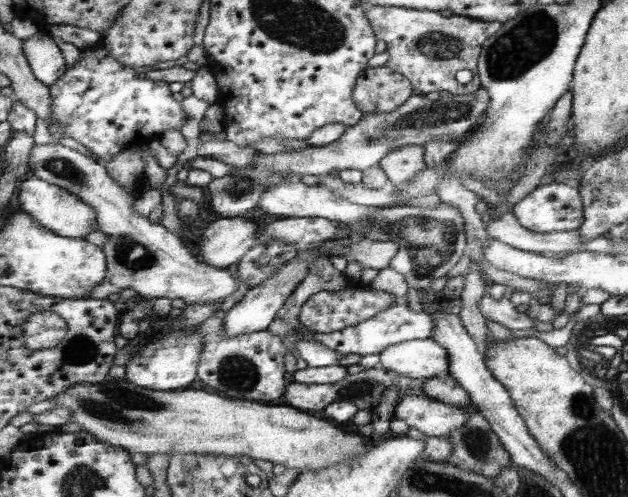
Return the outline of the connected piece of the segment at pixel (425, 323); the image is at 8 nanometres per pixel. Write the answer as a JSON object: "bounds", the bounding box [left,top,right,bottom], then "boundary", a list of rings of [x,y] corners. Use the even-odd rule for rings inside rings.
{"bounds":[311,297,434,356],"boundary":[[[395,297],[395,305],[389,306],[387,310],[380,311],[369,320],[365,320],[356,326],[345,327],[344,330],[331,333],[321,333],[311,331],[313,339],[325,345],[329,349],[336,351],[338,355],[344,356],[349,353],[355,355],[380,354],[384,349],[392,345],[403,343],[415,339],[427,339],[432,334],[434,321],[431,314],[422,311],[413,311],[409,308],[407,298]]]}

